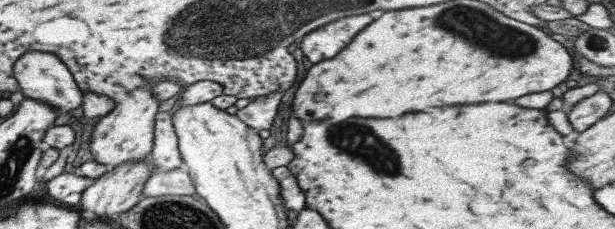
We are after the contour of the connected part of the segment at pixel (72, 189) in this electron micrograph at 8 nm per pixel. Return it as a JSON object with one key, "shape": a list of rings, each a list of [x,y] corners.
{"shape":[[[62,172],[60,175],[47,181],[48,193],[58,202],[72,206],[78,205],[82,194],[90,184],[93,183],[89,177],[82,177],[75,173]]]}

